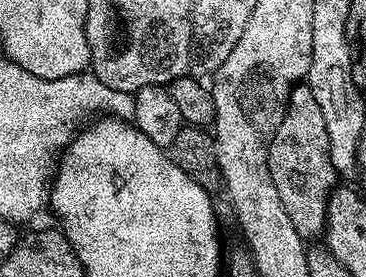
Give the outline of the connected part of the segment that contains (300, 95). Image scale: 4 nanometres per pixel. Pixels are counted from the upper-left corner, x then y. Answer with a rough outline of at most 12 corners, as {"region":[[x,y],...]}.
{"region":[[291,90],[269,144],[277,196],[305,240],[327,228],[337,175],[325,116]]}

